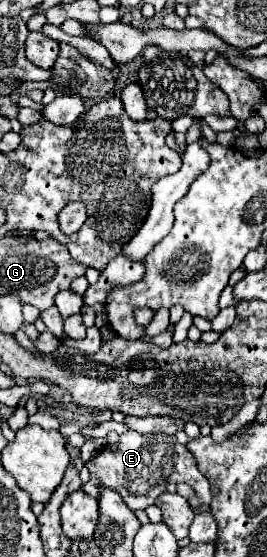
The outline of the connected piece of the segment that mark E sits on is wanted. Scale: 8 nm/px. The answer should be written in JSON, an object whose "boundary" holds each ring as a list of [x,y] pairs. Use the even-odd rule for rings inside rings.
{"boundary":[[[134,430],[120,436],[116,444],[106,444],[98,456],[86,462],[86,468],[90,472],[90,480],[82,484],[82,490],[86,494],[92,494],[92,498],[98,498],[98,484],[100,486],[112,486],[112,490],[120,492],[120,496],[126,500],[126,504],[132,510],[144,510],[156,502],[160,494],[166,492],[168,480],[179,480],[192,486],[196,496],[202,504],[209,505],[212,500],[210,483],[205,475],[198,469],[198,462],[194,462],[194,454],[190,454],[176,438],[166,434],[138,434]]]}

